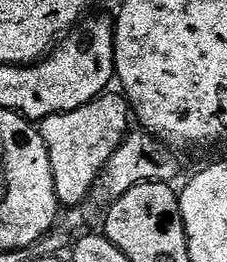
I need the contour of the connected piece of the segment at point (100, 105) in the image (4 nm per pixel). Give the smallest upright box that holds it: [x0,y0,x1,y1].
[39,94,130,206]

